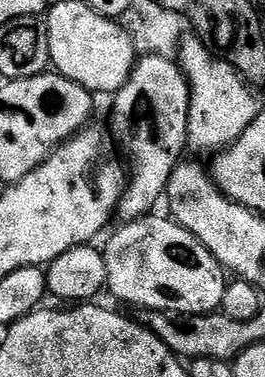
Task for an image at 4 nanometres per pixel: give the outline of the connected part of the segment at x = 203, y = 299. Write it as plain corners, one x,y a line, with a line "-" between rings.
144,216
135,219
134,222
123,222
120,225
120,230
108,240
107,246
104,245
102,247
103,259
105,260
105,272
107,273
106,289
109,291
109,294
111,290
113,297
120,298
121,301
128,302
129,305
135,306
134,308
138,308
139,310
165,310
169,314
209,314
218,311
223,305
225,288
229,281
222,264
184,226
180,226
178,222
167,216
164,216
164,218
155,217

